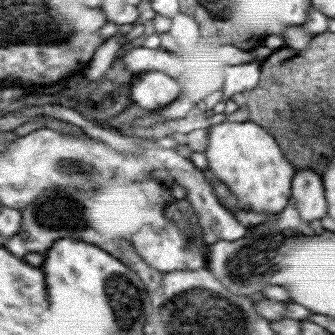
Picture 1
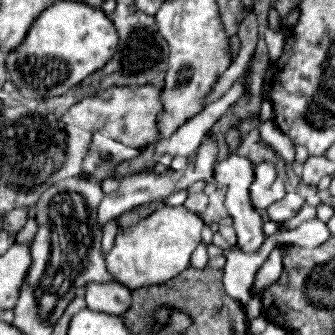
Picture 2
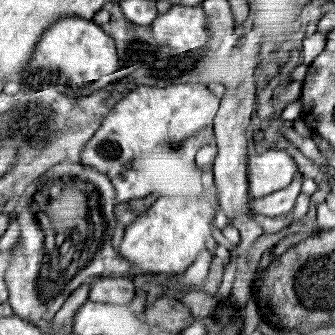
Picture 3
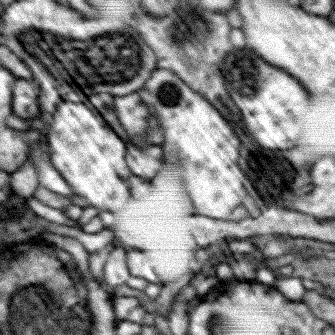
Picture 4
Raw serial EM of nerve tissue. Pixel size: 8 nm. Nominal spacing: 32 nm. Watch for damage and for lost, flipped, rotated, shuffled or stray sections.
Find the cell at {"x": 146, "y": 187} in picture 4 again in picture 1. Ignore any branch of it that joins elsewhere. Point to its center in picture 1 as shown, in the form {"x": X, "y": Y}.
{"x": 199, "y": 139}

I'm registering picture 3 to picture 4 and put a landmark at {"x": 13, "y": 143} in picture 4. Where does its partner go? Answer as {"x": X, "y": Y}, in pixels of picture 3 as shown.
{"x": 161, "y": 309}

